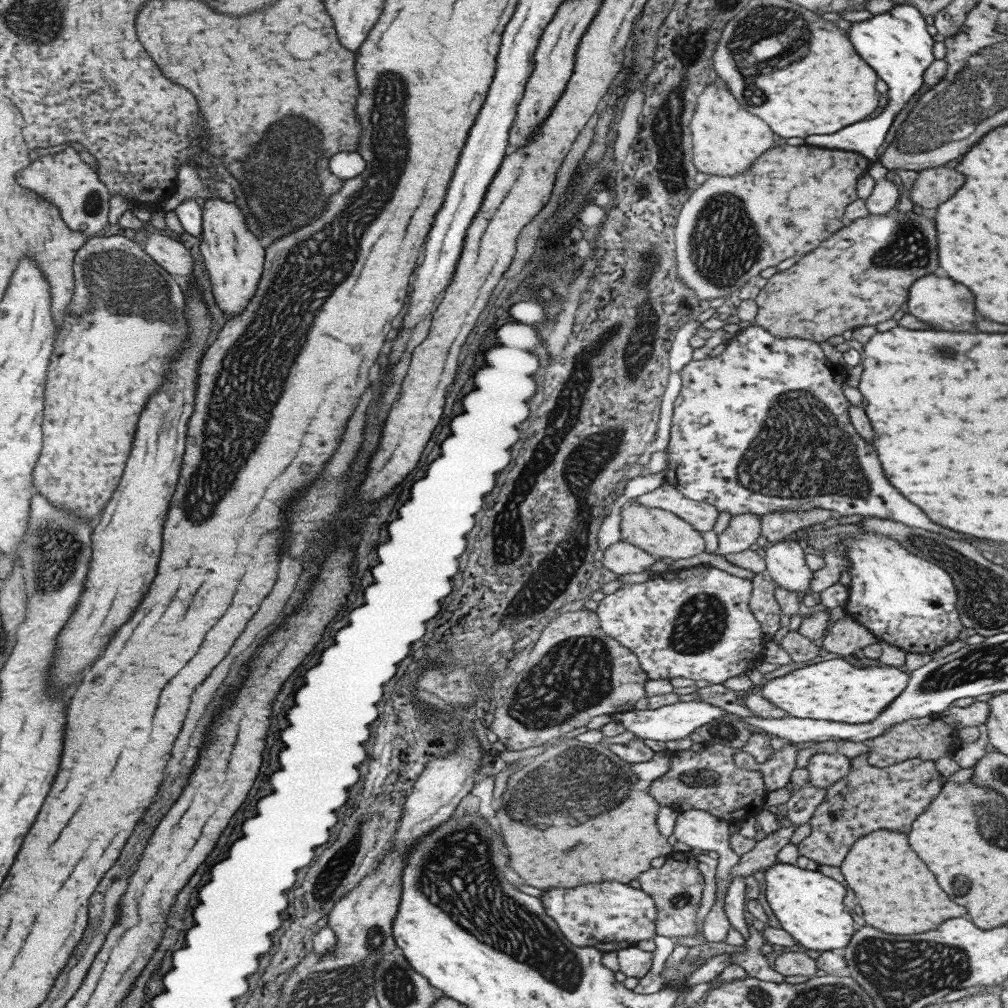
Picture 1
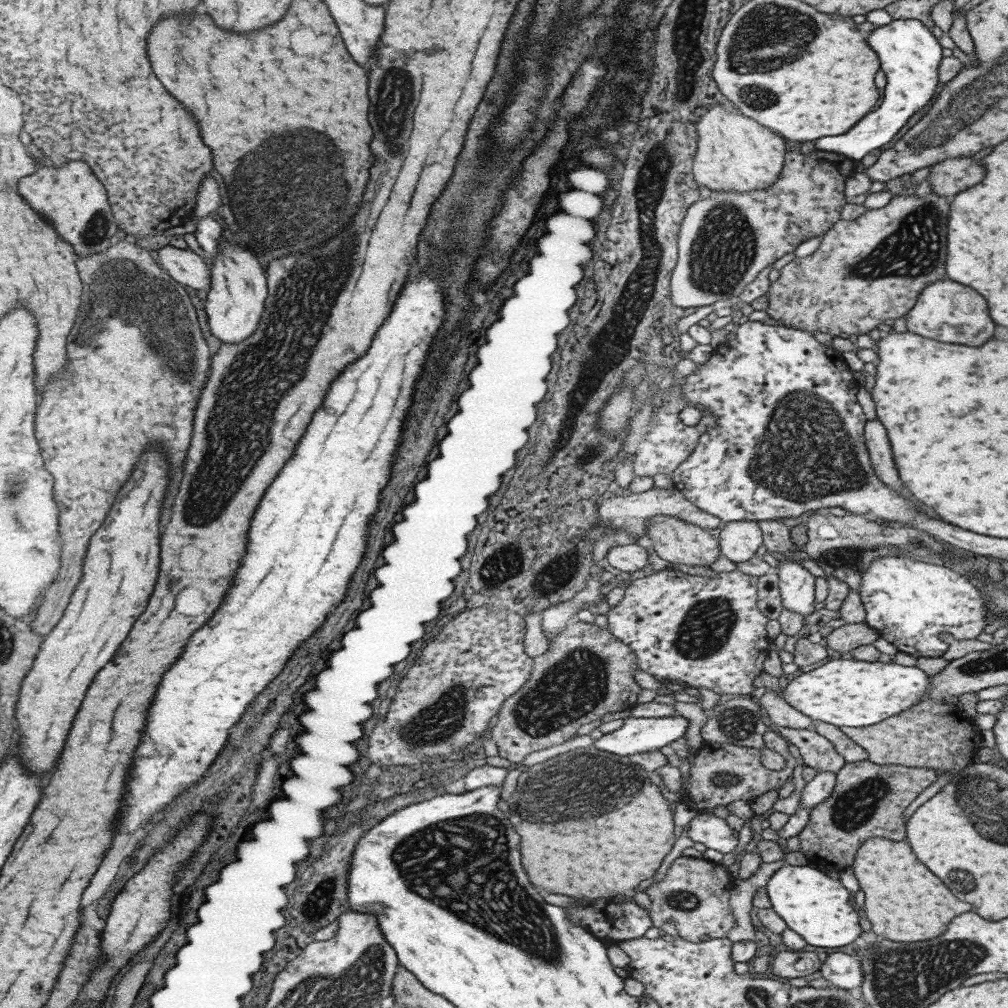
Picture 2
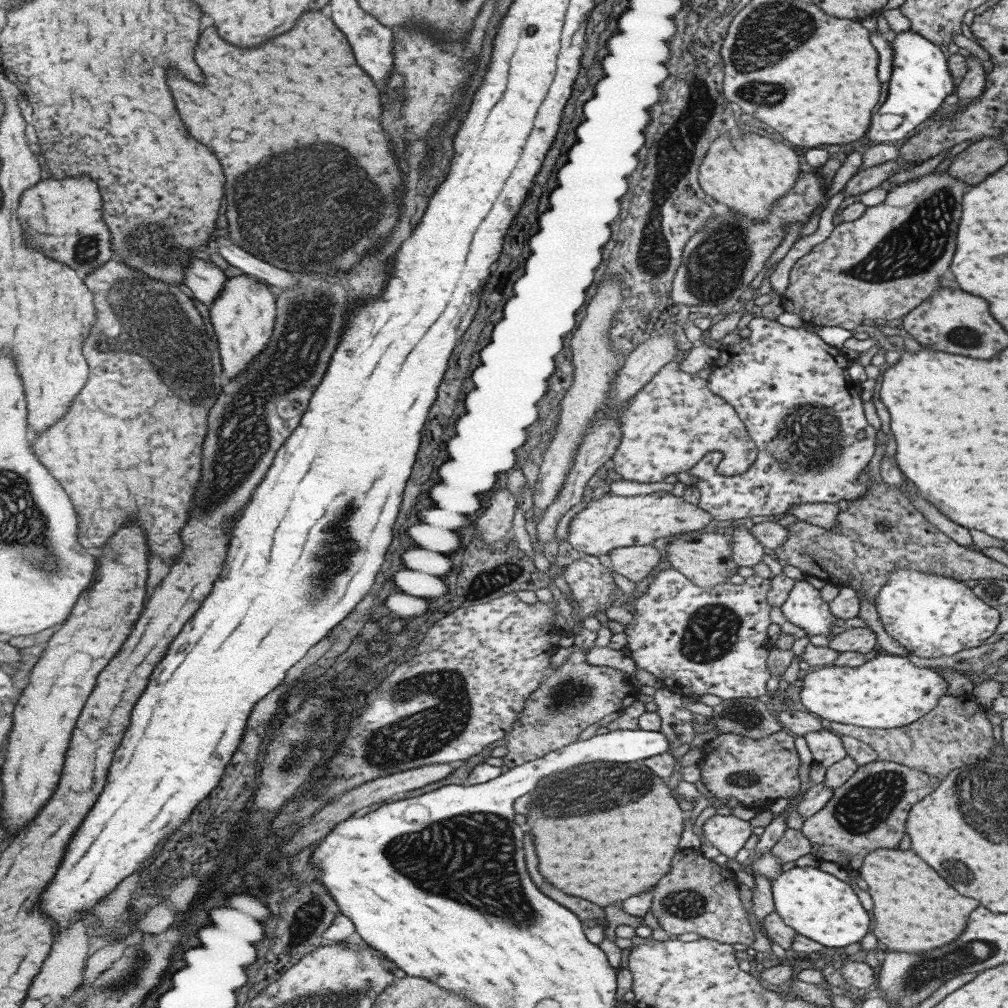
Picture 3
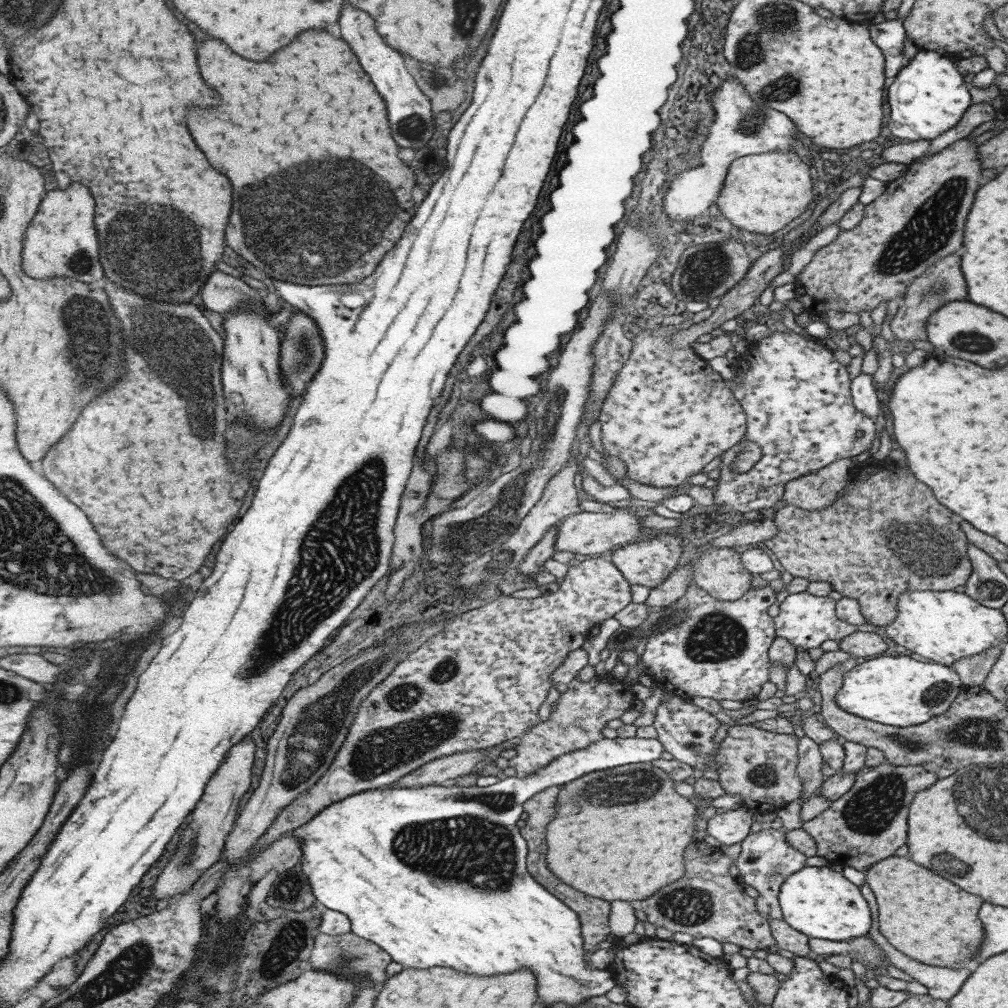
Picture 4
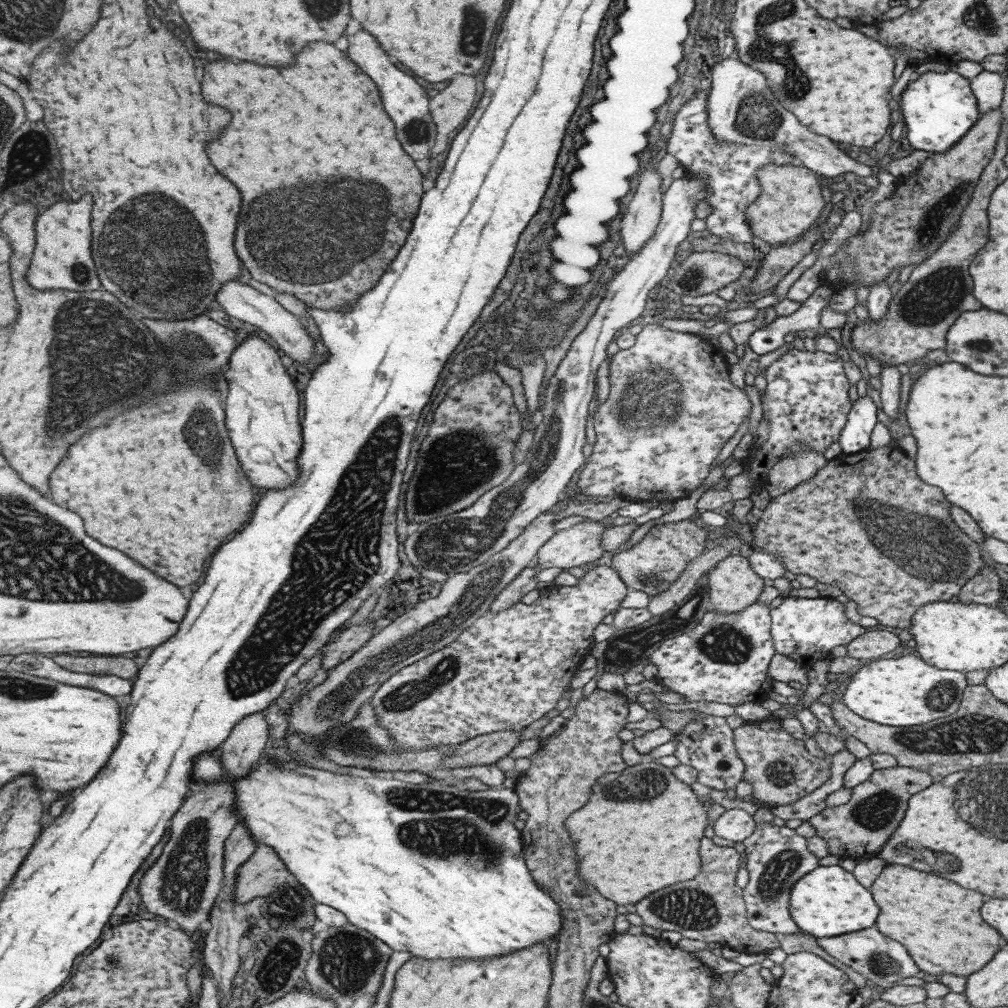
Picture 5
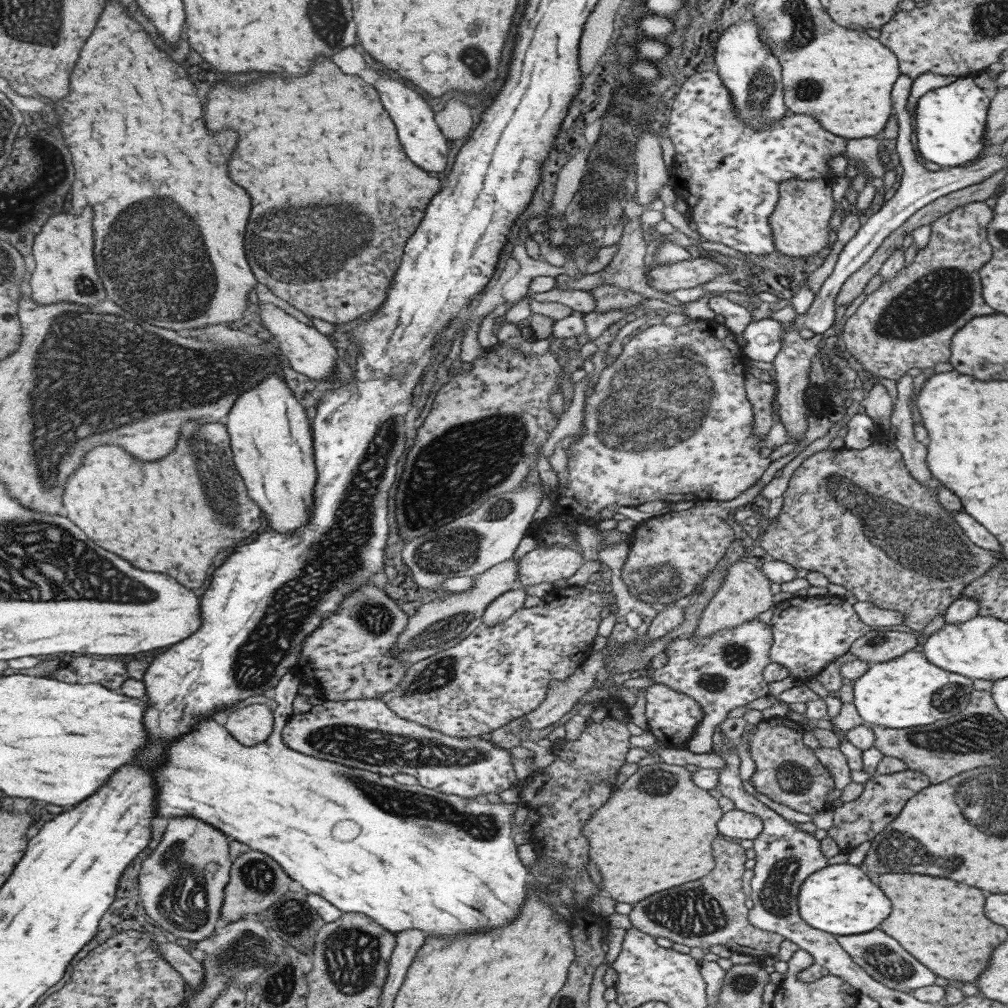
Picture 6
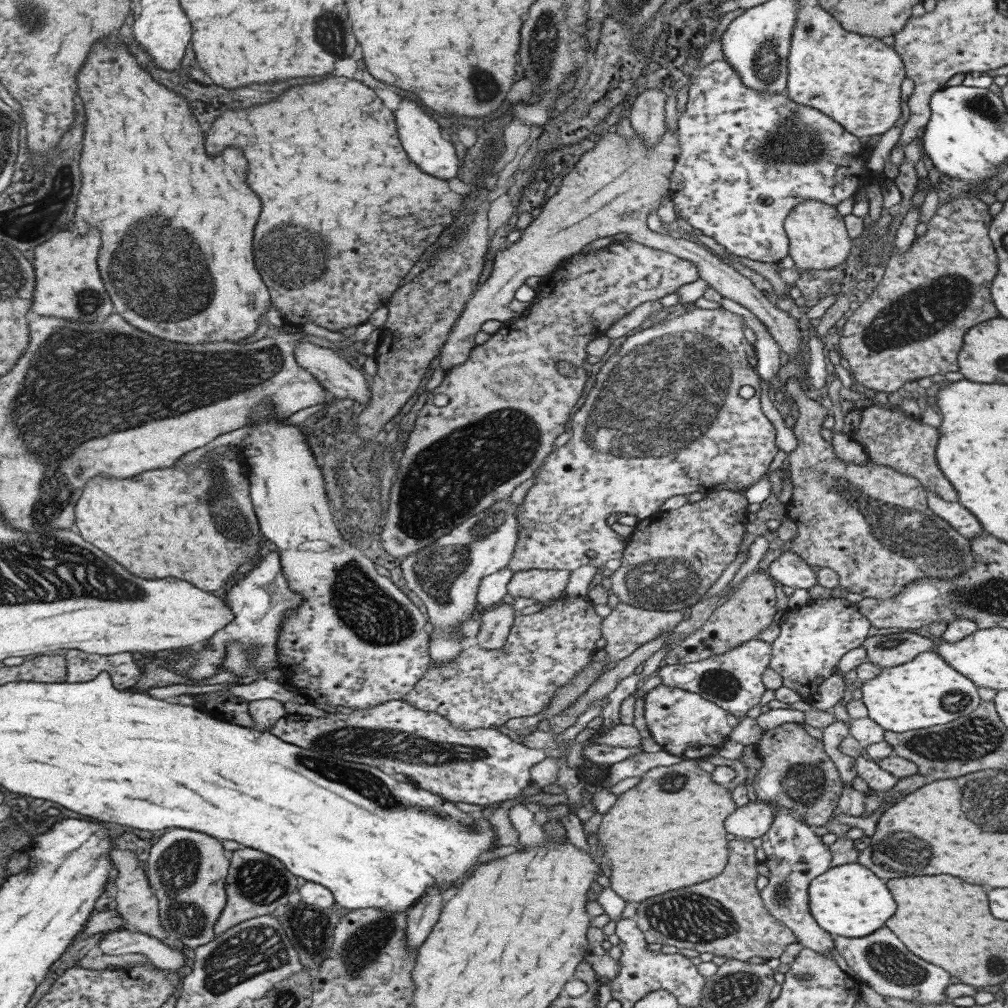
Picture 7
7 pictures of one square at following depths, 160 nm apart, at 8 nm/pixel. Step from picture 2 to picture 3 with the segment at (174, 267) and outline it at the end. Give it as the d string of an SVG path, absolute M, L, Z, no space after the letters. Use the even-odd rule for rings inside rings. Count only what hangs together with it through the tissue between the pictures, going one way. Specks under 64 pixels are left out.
M193 257L184 272L184 282L199 301L211 306L223 290L229 274L211 261Z

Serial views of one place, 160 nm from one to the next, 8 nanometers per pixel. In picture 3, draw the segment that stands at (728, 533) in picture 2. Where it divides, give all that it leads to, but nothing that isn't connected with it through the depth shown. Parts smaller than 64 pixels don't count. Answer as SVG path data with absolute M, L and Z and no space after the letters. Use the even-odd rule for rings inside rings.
M743 525L732 528L730 549L731 559L735 564L749 568L761 562L766 551L750 533L750 530Z

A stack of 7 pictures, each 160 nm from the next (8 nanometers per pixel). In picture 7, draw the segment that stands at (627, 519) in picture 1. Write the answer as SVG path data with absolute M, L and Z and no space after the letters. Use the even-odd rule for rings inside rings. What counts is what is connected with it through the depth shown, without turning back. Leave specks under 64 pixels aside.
M763 573L747 574L737 586L737 590L727 598L727 602L717 607L699 630L695 630L691 636L687 636L683 642L665 653L662 658L665 665L697 662L711 655L723 654L741 642L757 638L772 622L776 612L775 587L773 579Z

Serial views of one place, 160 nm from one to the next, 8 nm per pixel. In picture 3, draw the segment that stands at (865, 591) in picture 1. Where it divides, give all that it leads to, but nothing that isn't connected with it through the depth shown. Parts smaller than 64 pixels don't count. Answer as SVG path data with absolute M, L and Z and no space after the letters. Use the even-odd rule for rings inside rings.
M893 570L879 590L874 606L887 636L895 640L899 646L903 646L908 653L921 658L951 656L960 650L981 645L985 639L994 635L1001 612L1000 609L981 602L964 582L923 574L919 570Z

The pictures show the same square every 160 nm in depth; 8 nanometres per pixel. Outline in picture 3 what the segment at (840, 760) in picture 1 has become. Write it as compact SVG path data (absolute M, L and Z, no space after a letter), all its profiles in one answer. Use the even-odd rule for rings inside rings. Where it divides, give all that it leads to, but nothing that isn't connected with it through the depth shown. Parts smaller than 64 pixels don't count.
M817 730L803 735L805 743L812 754L812 760L827 768L846 756L841 739L831 731Z

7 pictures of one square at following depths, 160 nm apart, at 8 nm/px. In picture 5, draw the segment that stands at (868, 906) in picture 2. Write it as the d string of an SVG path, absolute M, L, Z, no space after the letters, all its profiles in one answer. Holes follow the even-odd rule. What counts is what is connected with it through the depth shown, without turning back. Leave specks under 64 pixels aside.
M885 866L871 886L879 906L877 930L905 946L925 977L951 973L966 977L977 972L1006 942L979 918L983 896L975 890L955 886L945 878L921 874L907 866Z

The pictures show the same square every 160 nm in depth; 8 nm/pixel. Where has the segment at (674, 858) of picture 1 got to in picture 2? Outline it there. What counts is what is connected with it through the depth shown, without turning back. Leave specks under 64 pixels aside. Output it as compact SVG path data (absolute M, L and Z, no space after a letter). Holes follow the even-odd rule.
M679 856L667 868L663 879L651 883L644 892L650 898L648 915L652 926L673 922L677 936L689 942L723 938L735 926L728 905L729 891L735 880L726 867L697 857Z

